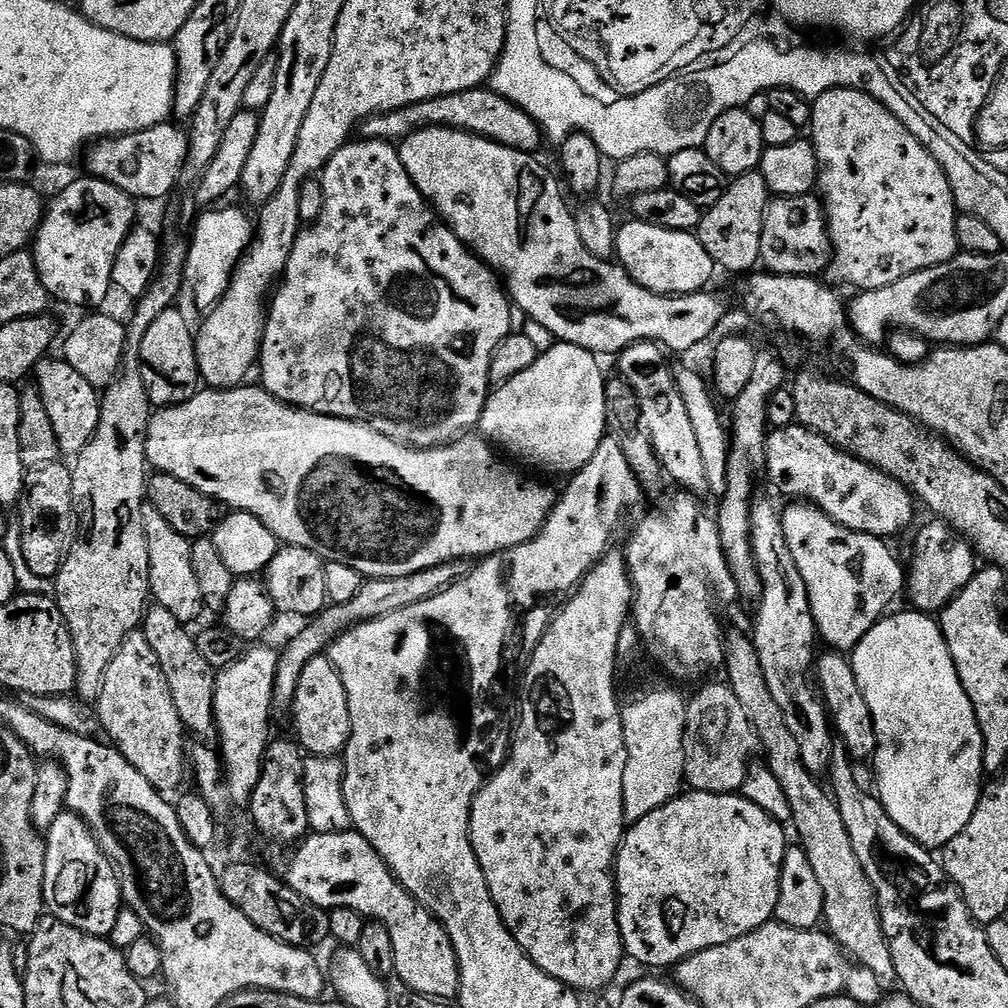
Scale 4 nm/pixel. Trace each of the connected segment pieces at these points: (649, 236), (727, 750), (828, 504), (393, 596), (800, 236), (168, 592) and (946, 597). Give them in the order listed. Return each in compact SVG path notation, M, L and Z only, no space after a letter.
M629 219L628 228L618 232L618 263L634 282L657 294L687 294L702 292L709 287L712 275L718 272L716 263L708 258L699 235L678 230L662 230L646 226L646 222Z
M727 683L706 685L694 698L689 699L686 733L683 735L683 749L686 750L685 783L698 792L732 794L739 791L748 776L752 757L760 748L760 739L742 702Z
M799 423L769 431L766 449L766 473L772 484L793 501L807 502L821 508L834 523L846 530L889 538L912 524L917 501L902 482L870 466L857 456L844 452L824 436Z
M464 562L430 566L426 570L418 570L418 574L402 574L402 578L365 579L362 590L350 598L350 602L341 604L329 603L323 612L311 617L308 624L288 645L279 649L278 670L274 680L273 705L290 706L294 702L294 694L298 690L298 680L302 678L302 670L306 670L306 662L314 662L314 658L325 655L328 645L335 642L341 632L349 632L355 624L365 624L374 618L386 618L386 614L395 614L397 610L406 610L406 606L414 606L418 602L426 602L426 598L434 598L434 594L442 594L457 580L464 579L470 571Z
M809 194L807 196L778 196L769 199L766 218L762 222L760 264L776 276L819 277L827 273L830 261L832 261L832 239L828 233L828 217L824 214L821 197Z
M145 503L142 510L146 542L150 550L150 596L159 607L170 610L174 618L178 618L185 626L191 625L200 615L205 615L204 595L198 590L198 577L194 575L194 562L192 561L192 541L178 534L154 506Z
M939 518L929 521L916 538L916 565L906 572L906 596L912 599L915 611L939 614L975 578L978 553L951 525Z

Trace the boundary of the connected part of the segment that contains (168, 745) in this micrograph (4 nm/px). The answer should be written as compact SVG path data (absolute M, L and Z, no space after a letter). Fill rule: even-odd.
M137 630L132 632L128 637L124 639L122 642L122 646L118 646L118 654L114 654L114 662L110 662L110 667L106 670L106 674L104 675L104 681L102 682L102 694L100 697L94 702L94 711L96 717L100 719L103 731L106 733L108 731L107 739L111 741L115 748L121 752L121 754L126 758L126 762L130 762L130 766L134 766L134 770L138 770L138 774L142 774L142 778L146 778L146 782L150 782L150 786L154 786L161 792L161 794L169 794L168 792L172 792L176 787L179 786L180 783L183 782L184 776L186 780L186 769L190 764L190 756L186 751L186 744L184 748L184 736L186 737L186 729L184 723L182 722L182 718L178 716L178 706L174 706L174 694L170 694L170 682L166 682L166 674L162 674L162 666L158 666L158 658L154 658L154 650L150 650L150 642L146 642L146 638L144 637L143 631Z

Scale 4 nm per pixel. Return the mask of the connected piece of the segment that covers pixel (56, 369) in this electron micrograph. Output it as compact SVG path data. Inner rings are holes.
M44 358L34 369L34 387L42 394L42 403L46 406L46 414L50 414L50 423L54 426L54 434L58 434L58 446L65 457L75 458L94 438L94 430L100 421L101 393L74 366L64 359Z

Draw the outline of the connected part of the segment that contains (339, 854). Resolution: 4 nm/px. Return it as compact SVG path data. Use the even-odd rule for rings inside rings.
M312 832L295 845L294 851L288 860L288 885L314 906L325 910L349 908L384 924L394 941L395 979L400 979L407 991L449 1002L459 997L460 967L446 930L397 882L378 850L360 832Z

